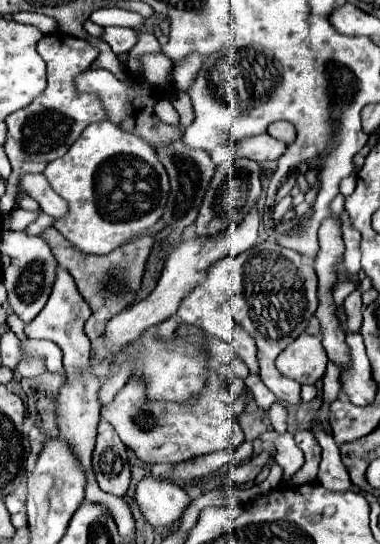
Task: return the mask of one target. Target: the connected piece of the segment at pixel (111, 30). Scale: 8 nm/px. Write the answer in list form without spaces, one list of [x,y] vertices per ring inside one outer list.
[[[107,27],[103,41],[107,41],[117,55],[121,55],[125,51],[131,51],[131,47],[137,43],[137,31],[127,27]]]

